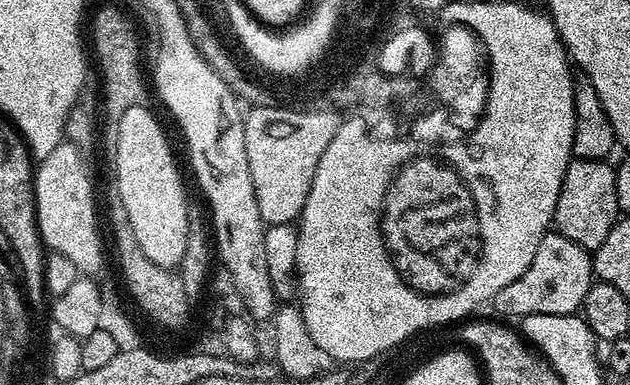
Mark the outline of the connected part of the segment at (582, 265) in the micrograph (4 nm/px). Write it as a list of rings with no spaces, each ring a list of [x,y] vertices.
[[[548,231],[544,239],[540,239],[540,247],[536,247],[536,255],[532,255],[528,271],[524,271],[524,275],[520,275],[516,283],[508,283],[504,291],[494,296],[492,308],[503,313],[498,315],[506,319],[521,319],[528,315],[577,314],[595,280],[591,250],[565,238],[557,231]]]

